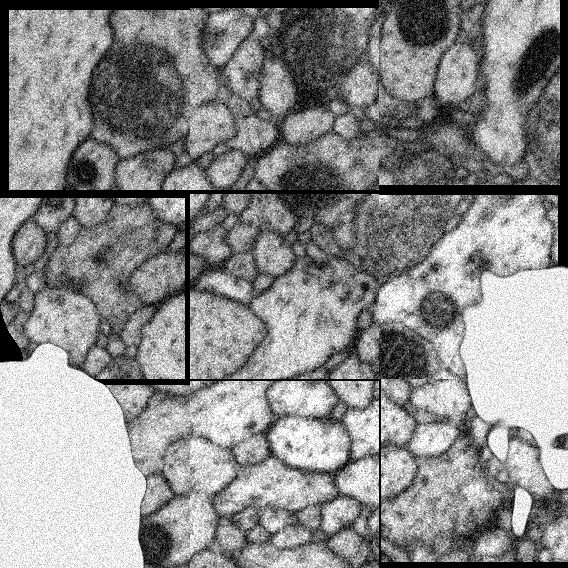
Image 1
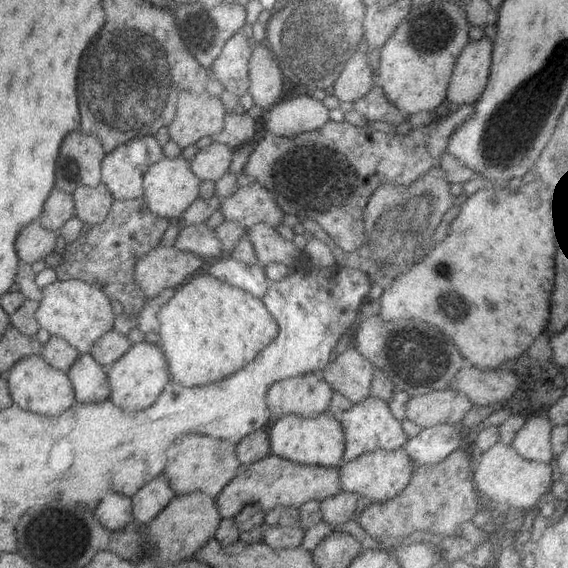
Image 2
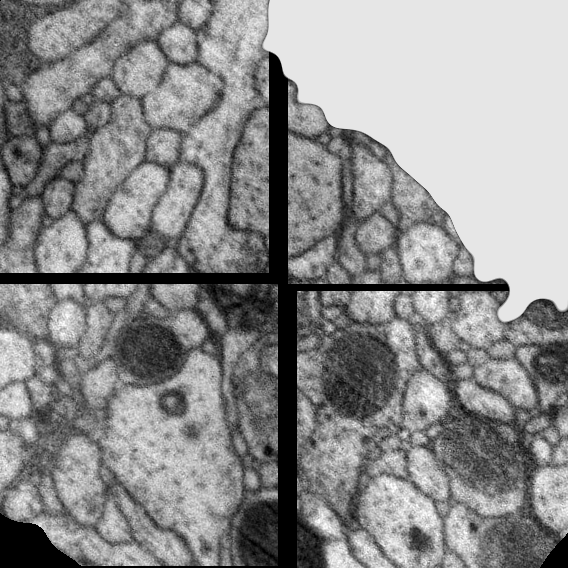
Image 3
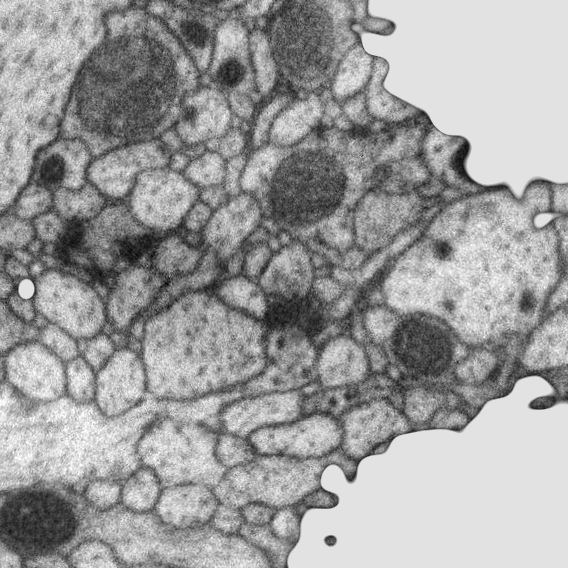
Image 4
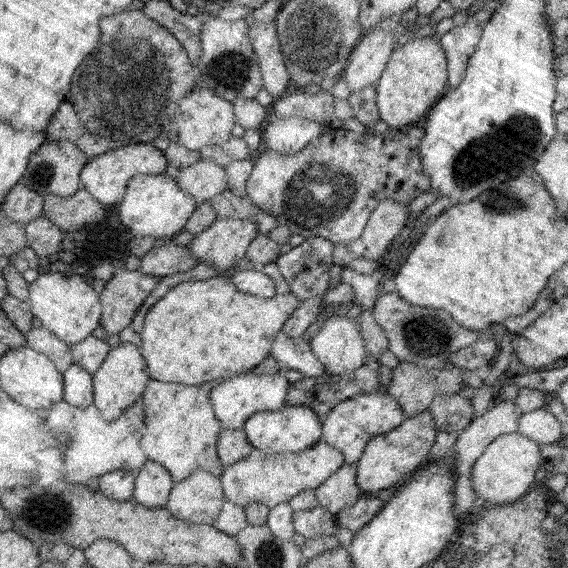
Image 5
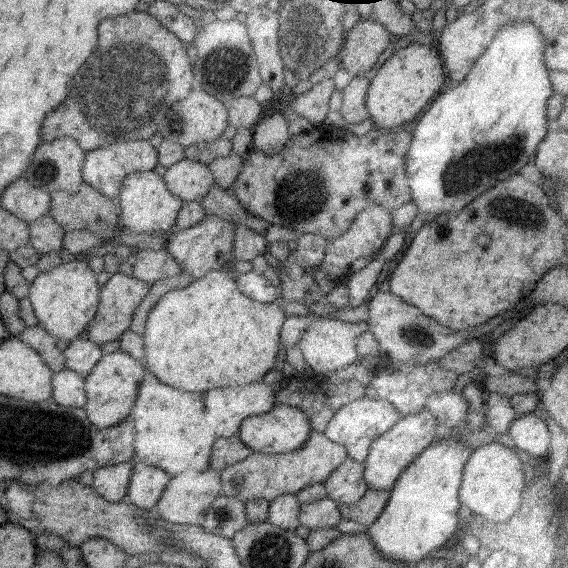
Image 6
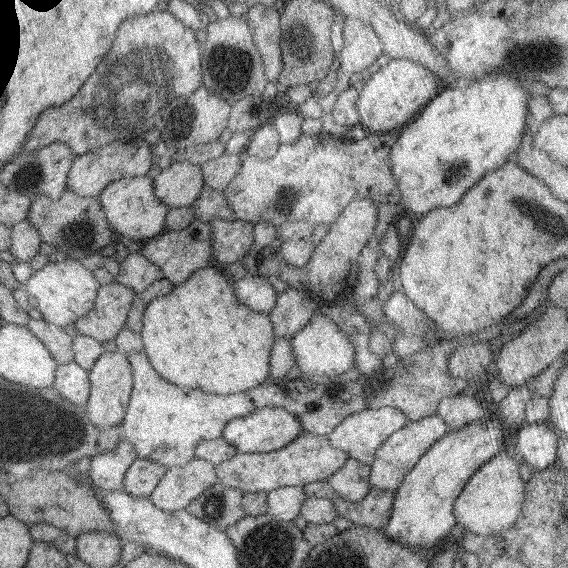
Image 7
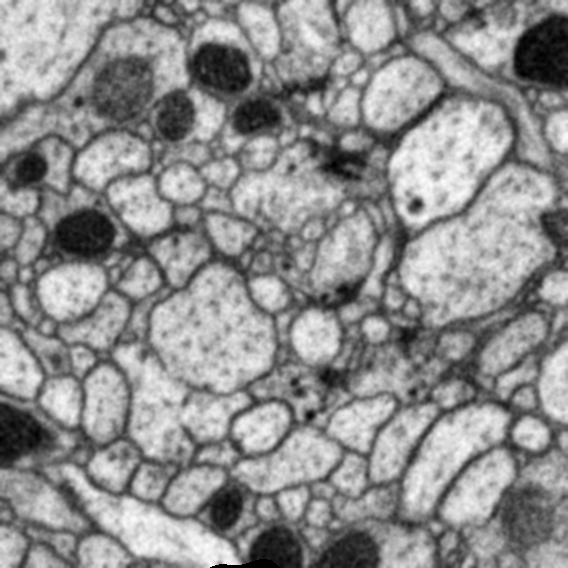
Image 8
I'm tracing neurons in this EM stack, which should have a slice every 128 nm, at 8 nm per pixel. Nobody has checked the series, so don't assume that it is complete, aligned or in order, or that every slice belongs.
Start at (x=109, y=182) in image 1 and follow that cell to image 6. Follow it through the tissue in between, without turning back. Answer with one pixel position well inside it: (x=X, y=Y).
(x=55, y=166)

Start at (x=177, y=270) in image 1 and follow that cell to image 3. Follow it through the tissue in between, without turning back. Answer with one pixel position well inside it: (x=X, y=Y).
(x=373, y=182)

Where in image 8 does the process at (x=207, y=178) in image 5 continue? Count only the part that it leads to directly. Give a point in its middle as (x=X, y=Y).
(x=181, y=183)

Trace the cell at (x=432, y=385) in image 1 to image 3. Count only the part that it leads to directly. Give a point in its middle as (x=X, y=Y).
(x=98, y=316)

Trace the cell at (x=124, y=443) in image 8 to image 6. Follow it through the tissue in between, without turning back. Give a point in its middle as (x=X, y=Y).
(x=112, y=483)

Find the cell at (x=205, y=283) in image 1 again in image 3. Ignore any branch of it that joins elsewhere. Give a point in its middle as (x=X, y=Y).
(x=313, y=263)

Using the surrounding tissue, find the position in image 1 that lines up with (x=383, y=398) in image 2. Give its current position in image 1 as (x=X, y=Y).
(x=385, y=388)

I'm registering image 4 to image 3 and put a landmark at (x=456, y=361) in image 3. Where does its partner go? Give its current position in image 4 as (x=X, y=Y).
(x=249, y=113)

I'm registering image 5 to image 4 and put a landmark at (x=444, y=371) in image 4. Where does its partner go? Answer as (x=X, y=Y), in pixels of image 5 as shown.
(x=446, y=363)

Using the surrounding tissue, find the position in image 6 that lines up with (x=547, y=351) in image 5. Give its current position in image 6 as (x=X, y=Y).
(x=534, y=357)

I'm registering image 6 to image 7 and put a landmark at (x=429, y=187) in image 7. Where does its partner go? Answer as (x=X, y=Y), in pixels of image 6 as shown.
(x=431, y=195)

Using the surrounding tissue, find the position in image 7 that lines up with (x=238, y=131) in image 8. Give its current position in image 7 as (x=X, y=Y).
(x=239, y=130)

